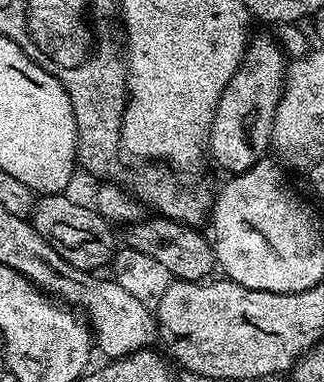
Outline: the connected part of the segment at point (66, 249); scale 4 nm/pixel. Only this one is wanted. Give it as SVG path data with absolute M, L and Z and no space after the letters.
M68 193L38 197L29 220L43 240L47 241L51 248L55 248L55 252L67 264L90 272L104 271L112 262L113 255L119 246L118 239L117 242L113 239L114 227L109 219L97 213L92 205L80 206L79 203L72 202L69 197Z

